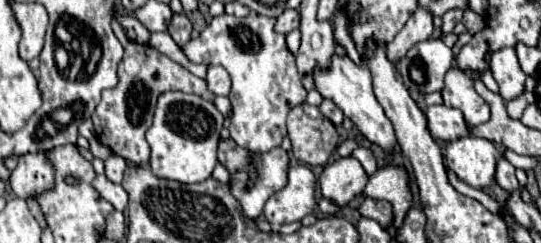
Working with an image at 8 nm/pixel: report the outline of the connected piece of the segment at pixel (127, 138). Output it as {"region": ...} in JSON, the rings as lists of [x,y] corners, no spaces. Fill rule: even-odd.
{"region":[[[113,19],[113,31],[117,39],[121,41],[125,55],[123,61],[119,63],[119,83],[117,87],[103,91],[101,103],[97,105],[93,113],[93,125],[95,125],[95,135],[97,139],[107,145],[115,155],[135,163],[135,165],[147,165],[149,163],[149,143],[145,139],[145,131],[151,127],[153,121],[153,109],[165,91],[183,91],[183,93],[195,93],[207,101],[213,101],[215,95],[207,89],[207,83],[199,77],[195,77],[191,71],[181,67],[179,63],[171,61],[157,49],[149,45],[135,43],[125,37],[123,25]]]}

